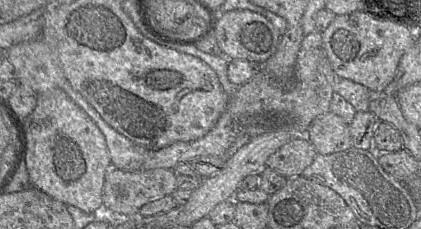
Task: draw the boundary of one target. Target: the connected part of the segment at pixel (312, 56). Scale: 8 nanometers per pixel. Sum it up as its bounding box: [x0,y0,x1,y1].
[141,33,334,170]

